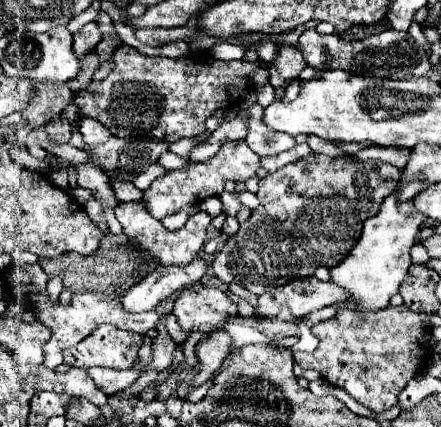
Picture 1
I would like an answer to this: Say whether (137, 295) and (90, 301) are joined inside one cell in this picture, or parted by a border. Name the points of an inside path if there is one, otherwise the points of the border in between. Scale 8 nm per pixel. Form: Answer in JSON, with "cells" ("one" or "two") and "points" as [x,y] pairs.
{"cells":"two","points":[[142,278],[124,296],[124,308],[135,313],[154,309]]}

